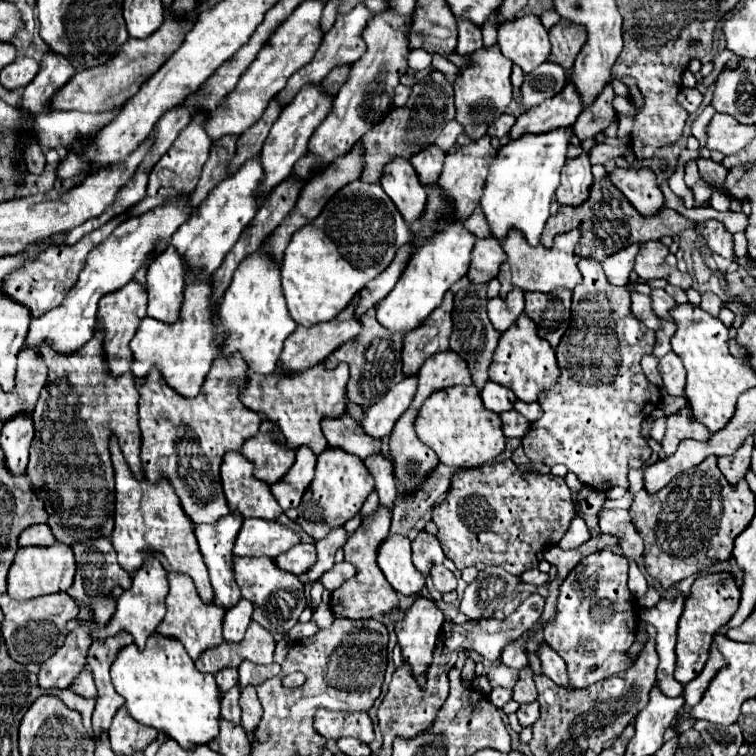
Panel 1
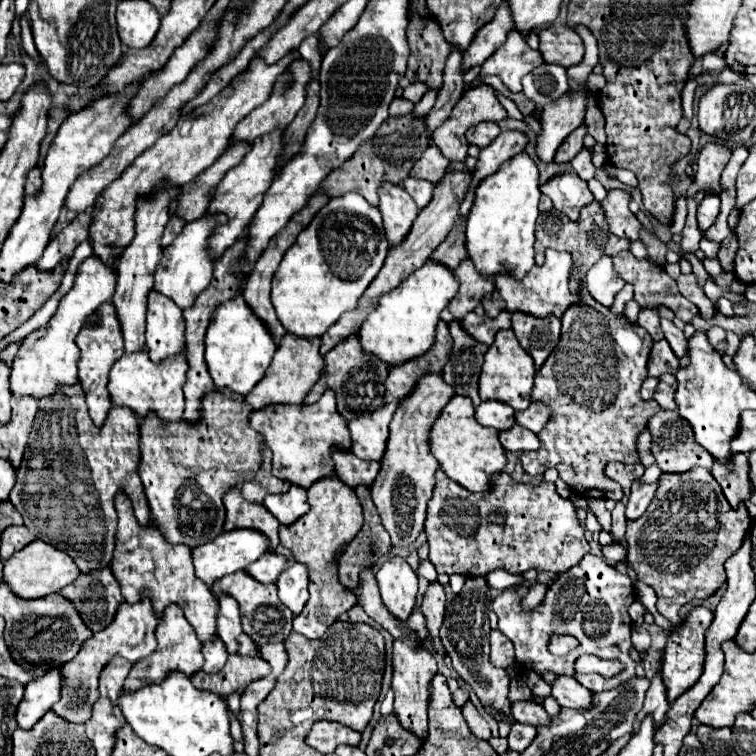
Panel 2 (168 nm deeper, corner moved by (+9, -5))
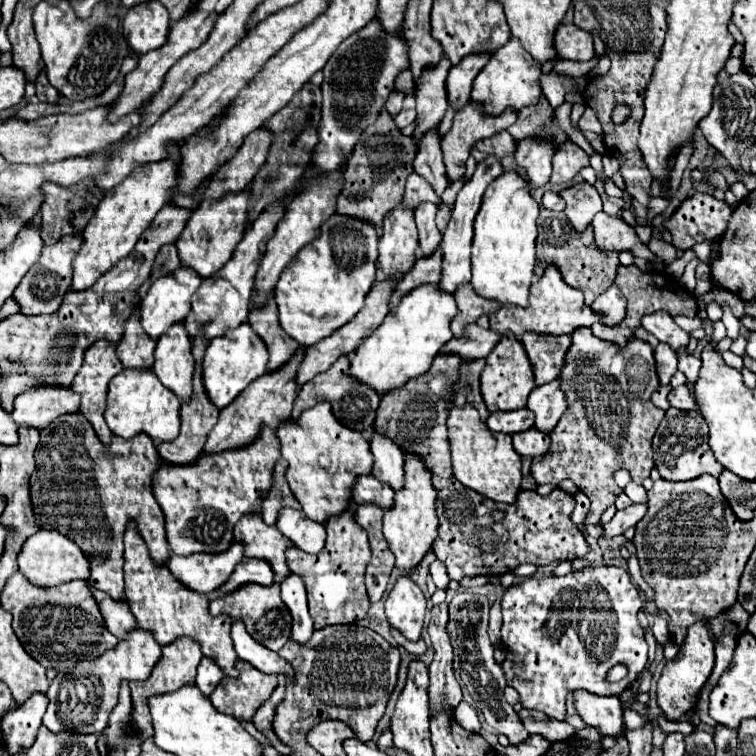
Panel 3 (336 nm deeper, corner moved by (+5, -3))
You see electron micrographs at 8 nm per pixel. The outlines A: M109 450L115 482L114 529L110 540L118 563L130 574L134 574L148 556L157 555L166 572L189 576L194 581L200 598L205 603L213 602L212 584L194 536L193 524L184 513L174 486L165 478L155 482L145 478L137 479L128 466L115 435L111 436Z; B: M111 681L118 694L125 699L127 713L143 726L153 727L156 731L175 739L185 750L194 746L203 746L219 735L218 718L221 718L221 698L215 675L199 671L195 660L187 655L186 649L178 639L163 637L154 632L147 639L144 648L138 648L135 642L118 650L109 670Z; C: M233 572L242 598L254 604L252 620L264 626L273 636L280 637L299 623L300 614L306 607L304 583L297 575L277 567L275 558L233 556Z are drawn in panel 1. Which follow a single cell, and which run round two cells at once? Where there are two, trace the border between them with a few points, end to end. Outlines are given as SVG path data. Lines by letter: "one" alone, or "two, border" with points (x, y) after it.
A: one
B: one
C: one

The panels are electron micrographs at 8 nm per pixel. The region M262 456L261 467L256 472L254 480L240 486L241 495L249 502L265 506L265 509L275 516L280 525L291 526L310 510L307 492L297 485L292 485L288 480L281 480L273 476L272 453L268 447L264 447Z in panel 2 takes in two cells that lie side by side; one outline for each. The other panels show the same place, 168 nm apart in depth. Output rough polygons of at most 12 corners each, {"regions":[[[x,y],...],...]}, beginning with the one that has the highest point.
{"regions":[[[264,447],[254,480],[240,486],[245,500],[261,505],[269,494],[292,486],[273,476],[272,453]],[[297,485],[269,494],[262,506],[283,526],[310,510]]]}

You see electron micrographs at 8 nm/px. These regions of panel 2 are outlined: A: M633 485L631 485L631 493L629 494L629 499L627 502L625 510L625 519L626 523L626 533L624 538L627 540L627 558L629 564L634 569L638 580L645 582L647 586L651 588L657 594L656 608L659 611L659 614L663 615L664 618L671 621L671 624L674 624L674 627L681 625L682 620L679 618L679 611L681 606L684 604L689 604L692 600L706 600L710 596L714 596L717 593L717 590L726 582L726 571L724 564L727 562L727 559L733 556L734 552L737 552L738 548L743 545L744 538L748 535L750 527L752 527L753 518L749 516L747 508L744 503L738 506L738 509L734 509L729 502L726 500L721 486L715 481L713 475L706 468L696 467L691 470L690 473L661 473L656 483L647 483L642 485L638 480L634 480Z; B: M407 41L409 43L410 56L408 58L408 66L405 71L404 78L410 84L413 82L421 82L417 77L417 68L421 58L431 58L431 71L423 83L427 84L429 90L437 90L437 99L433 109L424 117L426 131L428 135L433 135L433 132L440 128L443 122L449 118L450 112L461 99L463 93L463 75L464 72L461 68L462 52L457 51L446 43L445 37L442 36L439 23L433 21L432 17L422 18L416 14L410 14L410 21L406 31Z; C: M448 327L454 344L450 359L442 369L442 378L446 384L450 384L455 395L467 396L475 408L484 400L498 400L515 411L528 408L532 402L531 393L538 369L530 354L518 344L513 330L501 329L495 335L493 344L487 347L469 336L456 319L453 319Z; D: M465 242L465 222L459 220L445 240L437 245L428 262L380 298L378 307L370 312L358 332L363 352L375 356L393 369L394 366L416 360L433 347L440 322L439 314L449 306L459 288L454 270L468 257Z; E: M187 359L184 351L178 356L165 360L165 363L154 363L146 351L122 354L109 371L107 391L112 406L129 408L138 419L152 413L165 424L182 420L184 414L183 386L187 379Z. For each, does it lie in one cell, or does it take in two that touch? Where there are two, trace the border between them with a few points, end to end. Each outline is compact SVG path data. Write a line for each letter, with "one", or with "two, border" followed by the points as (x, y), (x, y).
A: two, border (657, 482), (654, 495), (642, 514), (637, 519), (627, 522)
B: two, border (453, 48), (446, 57), (443, 79), (438, 91)
C: two, border (488, 347), (478, 375), (477, 391), (481, 400)
D: two, border (430, 260), (444, 264), (453, 271)
E: one

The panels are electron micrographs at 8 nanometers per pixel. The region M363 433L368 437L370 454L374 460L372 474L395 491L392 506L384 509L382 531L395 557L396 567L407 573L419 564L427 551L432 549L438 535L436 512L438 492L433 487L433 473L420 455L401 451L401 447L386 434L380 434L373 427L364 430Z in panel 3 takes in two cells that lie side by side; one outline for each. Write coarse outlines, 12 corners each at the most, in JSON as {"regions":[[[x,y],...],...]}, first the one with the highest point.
{"regions":[[[373,427],[364,430],[374,460],[372,474],[400,490],[401,447]],[[403,451],[402,488],[382,531],[407,573],[438,535],[433,473]]]}

